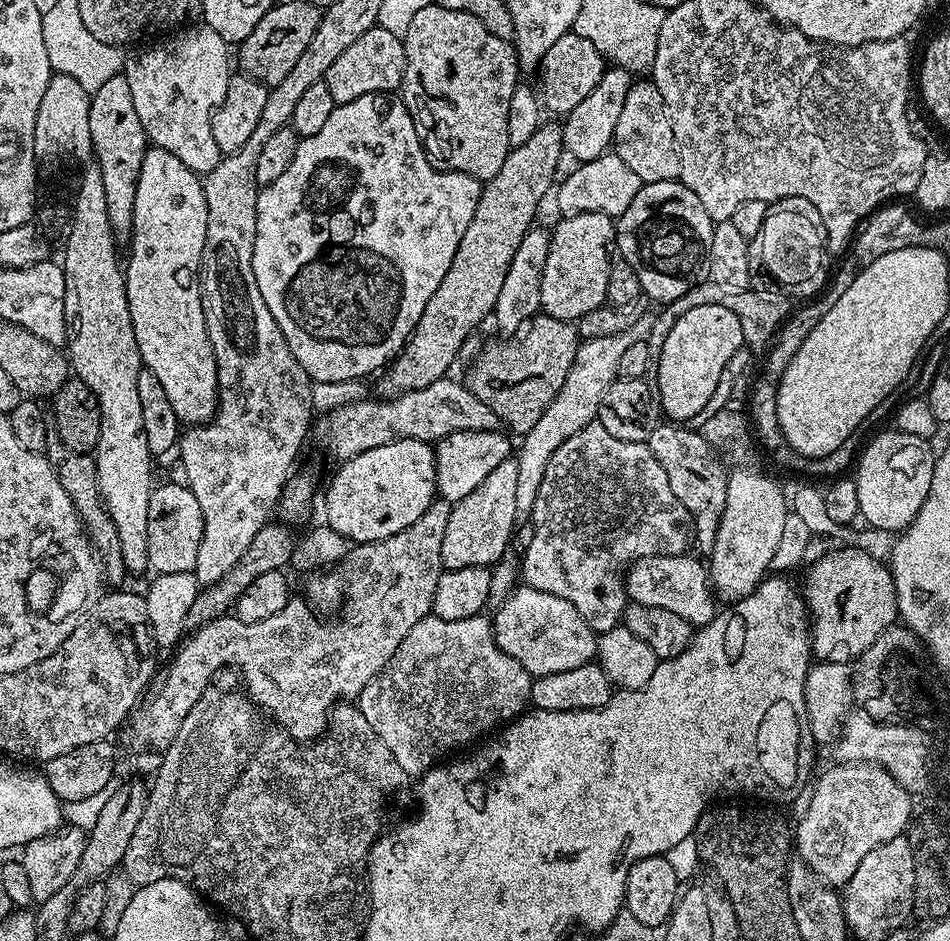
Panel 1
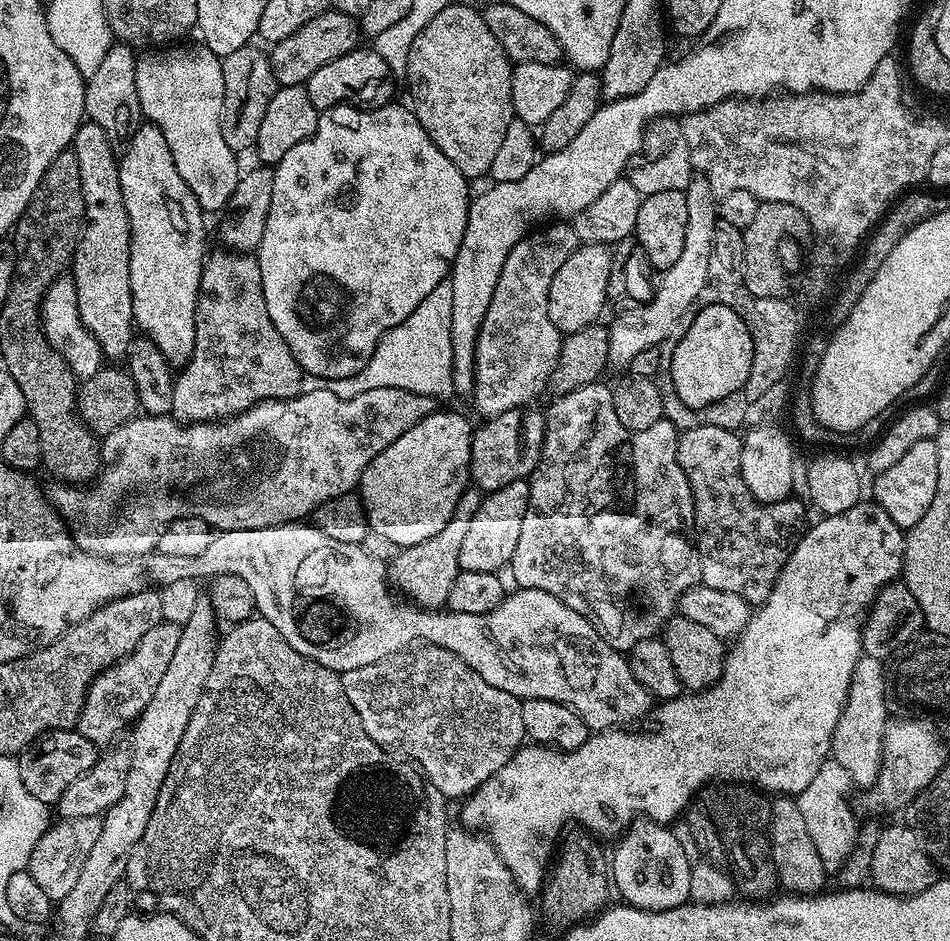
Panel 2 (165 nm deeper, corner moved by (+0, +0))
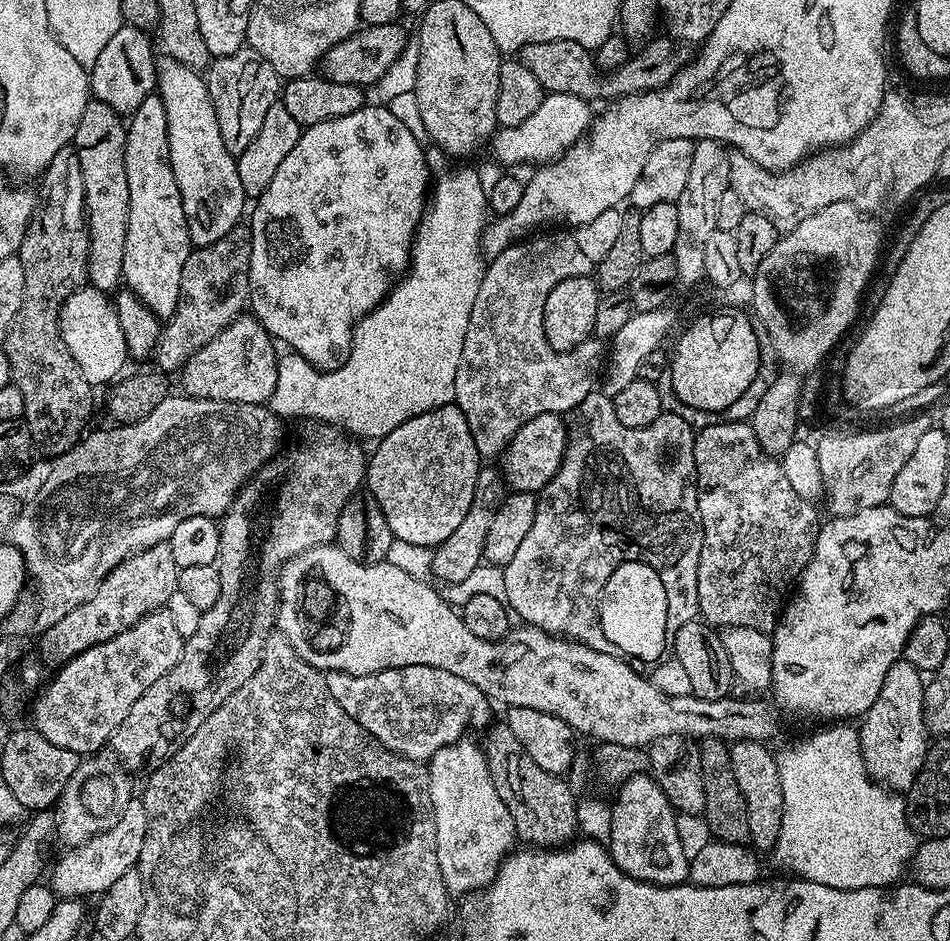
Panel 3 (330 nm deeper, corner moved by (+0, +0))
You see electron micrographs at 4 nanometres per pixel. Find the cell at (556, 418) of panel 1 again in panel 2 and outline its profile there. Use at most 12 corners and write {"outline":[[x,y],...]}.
{"outline":[[694,178],[686,242],[647,302],[607,325],[608,363],[658,348],[710,283],[718,197]]}

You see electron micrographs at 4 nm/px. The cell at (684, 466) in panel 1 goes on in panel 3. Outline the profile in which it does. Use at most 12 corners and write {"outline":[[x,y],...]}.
{"outline":[[751,423],[695,433],[698,609],[771,633],[822,516]]}

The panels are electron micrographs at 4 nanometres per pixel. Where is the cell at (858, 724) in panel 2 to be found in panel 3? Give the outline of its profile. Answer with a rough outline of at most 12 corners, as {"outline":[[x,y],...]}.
{"outline":[[896,660],[858,724],[866,770],[908,793],[930,747],[924,685]]}

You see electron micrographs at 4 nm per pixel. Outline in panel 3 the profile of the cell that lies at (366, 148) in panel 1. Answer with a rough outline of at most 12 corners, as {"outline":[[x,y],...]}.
{"outline":[[387,106],[309,124],[252,216],[250,312],[326,372],[430,196]]}

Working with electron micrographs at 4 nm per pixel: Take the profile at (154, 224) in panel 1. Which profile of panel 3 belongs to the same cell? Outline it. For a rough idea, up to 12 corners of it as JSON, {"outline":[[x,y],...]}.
{"outline":[[159,94],[126,127],[122,280],[167,322],[193,252]]}

